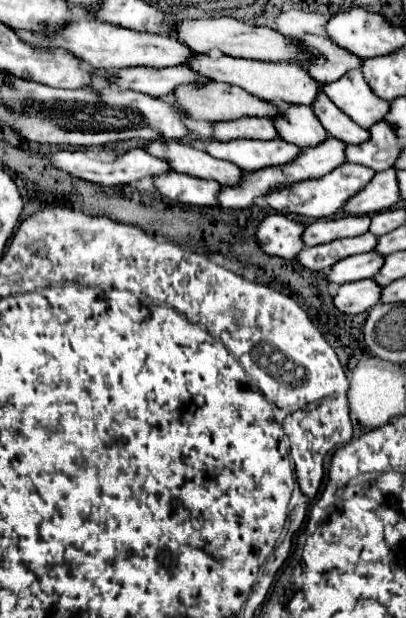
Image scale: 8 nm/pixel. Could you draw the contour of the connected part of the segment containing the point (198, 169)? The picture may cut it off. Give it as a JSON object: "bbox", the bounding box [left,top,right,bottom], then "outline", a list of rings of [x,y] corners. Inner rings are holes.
{"bbox":[145,141,243,185],"outline":[[[155,141],[145,145],[145,149],[151,155],[165,159],[177,173],[187,173],[201,179],[213,179],[219,181],[221,185],[239,183],[239,175],[243,175],[243,171],[235,167],[235,163],[215,159],[205,151],[199,151],[181,141]]]}

